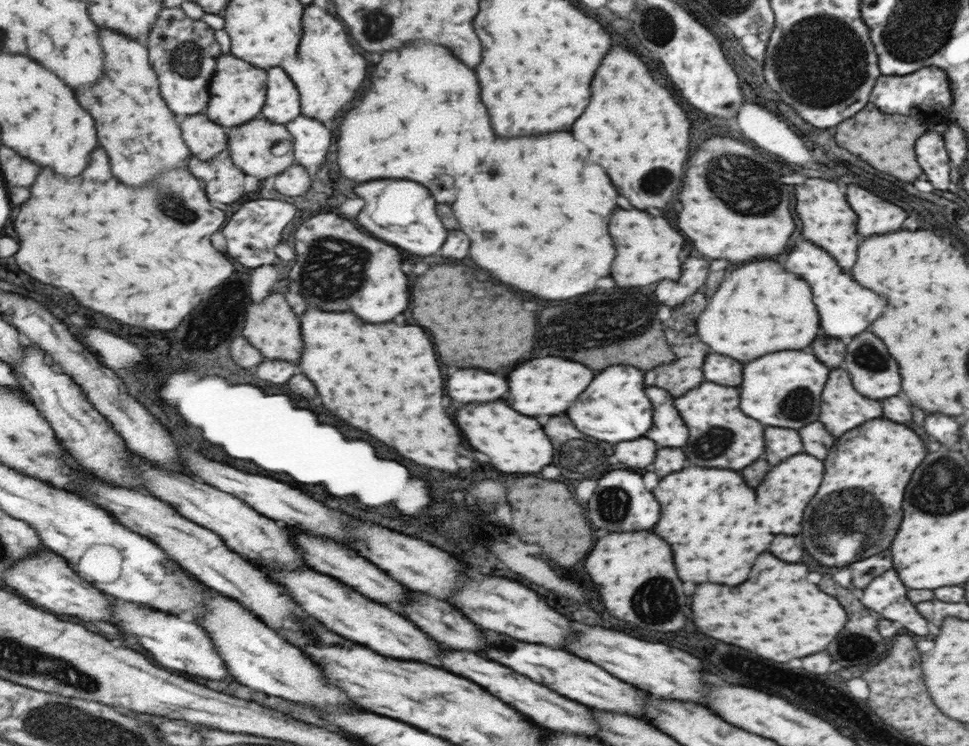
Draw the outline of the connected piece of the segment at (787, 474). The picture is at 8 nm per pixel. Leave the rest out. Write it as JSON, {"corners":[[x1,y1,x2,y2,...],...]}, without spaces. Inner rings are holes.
{"corners":[[807,454,789,456,787,460,773,466,763,478,763,482,757,486,757,500,761,500,761,524,765,524,765,528,769,528,769,532,773,534,787,536,799,534,803,510,819,486,821,474,823,474,821,460,815,460,813,456]]}

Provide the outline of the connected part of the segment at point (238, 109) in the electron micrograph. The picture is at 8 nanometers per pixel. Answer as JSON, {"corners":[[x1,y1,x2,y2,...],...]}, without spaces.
{"corners":[[223,56,219,60,219,66,217,66,217,76,213,78,213,86,211,86,211,94,213,94,213,104,209,104,209,118,211,120,217,120,217,124,221,126,237,126,241,128,241,124,249,124,257,118,263,118,263,110,265,110,265,104,269,102,267,96,269,96,269,88,267,88,267,82,269,82,269,72,265,68,257,68,253,66,251,62,245,62,237,56]]}

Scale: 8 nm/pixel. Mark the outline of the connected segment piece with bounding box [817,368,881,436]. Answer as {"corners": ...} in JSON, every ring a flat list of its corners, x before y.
{"corners":[[839,368,833,370,833,376,829,376,821,402,821,416,817,420,833,436,841,436,847,430,857,428,861,422,881,416,881,404,857,394,851,388,847,372]]}

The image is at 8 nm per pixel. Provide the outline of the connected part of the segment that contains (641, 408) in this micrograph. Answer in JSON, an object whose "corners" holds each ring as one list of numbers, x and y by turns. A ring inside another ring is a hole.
{"corners":[[611,366,597,374,597,380,589,384,589,392,573,404,567,412,571,424,597,440,603,442,623,442,623,440,635,440,641,434,645,434,651,428,651,404,643,394,643,372,633,366]]}

